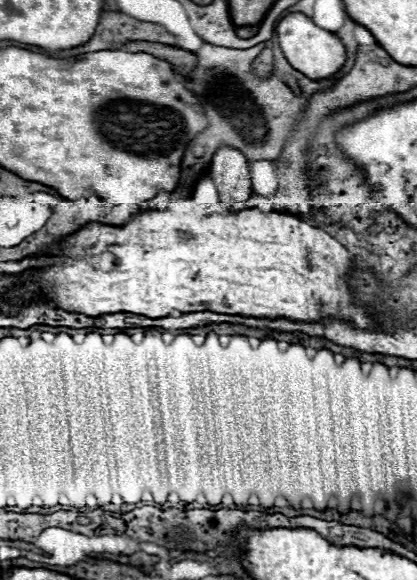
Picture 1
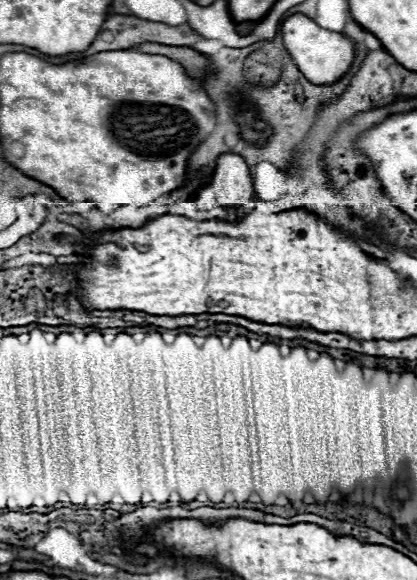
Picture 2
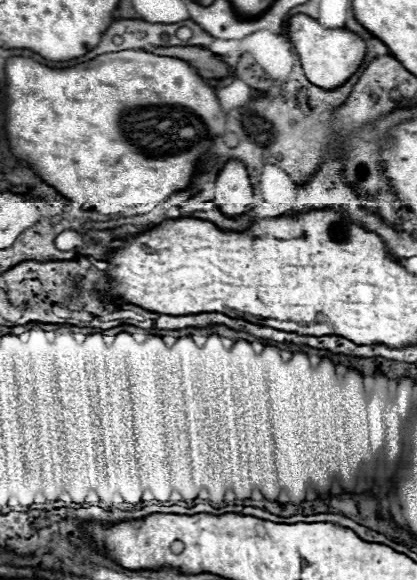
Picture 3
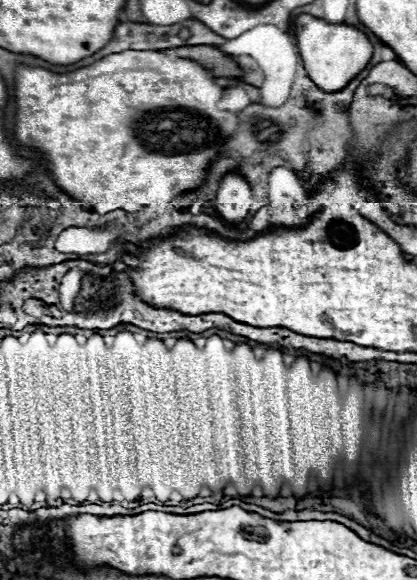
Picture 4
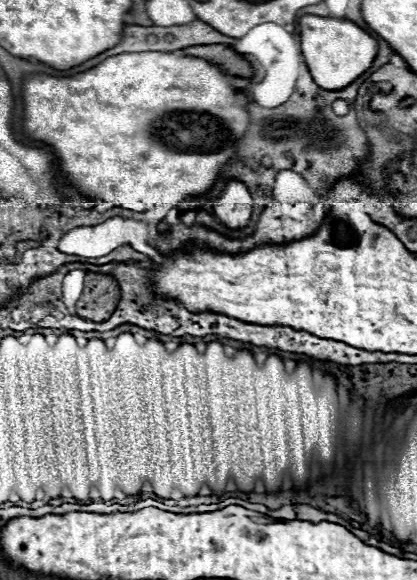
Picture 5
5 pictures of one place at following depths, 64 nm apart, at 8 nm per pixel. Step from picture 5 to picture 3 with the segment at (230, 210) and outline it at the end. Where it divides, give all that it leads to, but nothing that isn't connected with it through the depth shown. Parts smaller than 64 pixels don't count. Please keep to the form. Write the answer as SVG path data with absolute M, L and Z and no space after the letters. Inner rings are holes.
M228 160L216 180L216 206L230 218L242 216L254 206L254 192L244 164Z

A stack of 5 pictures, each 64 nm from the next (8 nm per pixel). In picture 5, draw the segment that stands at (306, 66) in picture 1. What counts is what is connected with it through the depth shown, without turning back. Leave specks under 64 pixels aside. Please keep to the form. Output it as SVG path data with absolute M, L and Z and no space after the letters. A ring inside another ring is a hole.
M302 16L300 18L300 40L302 40L302 54L306 64L312 72L316 84L328 90L346 88L362 76L374 62L378 54L378 42L366 30L356 26L346 18L324 18L324 16Z

